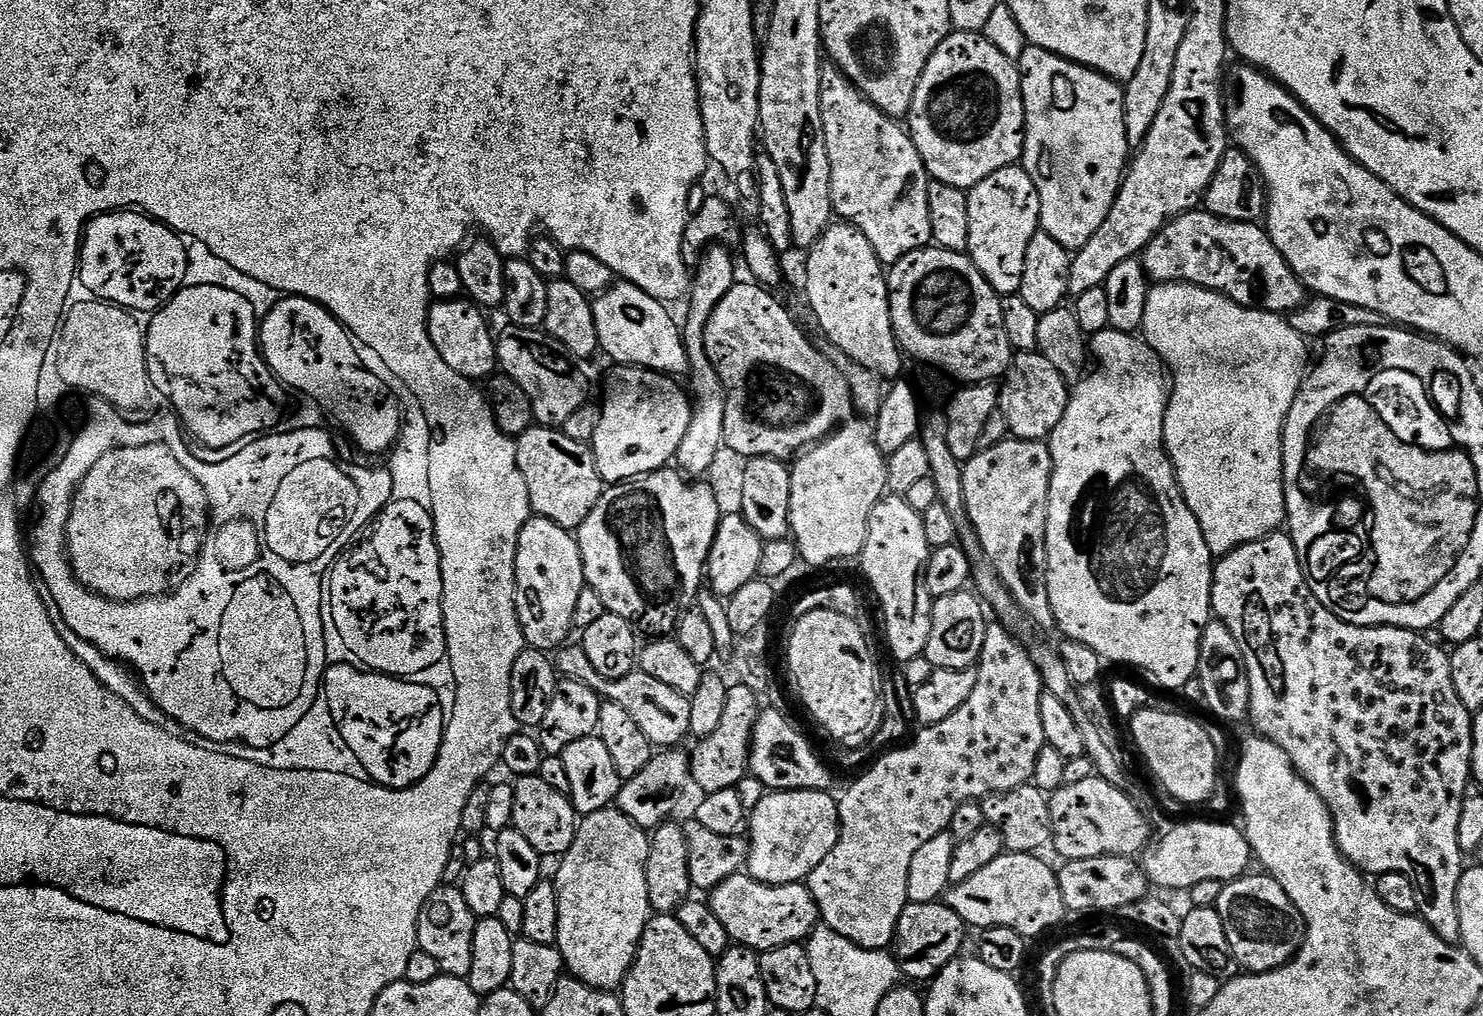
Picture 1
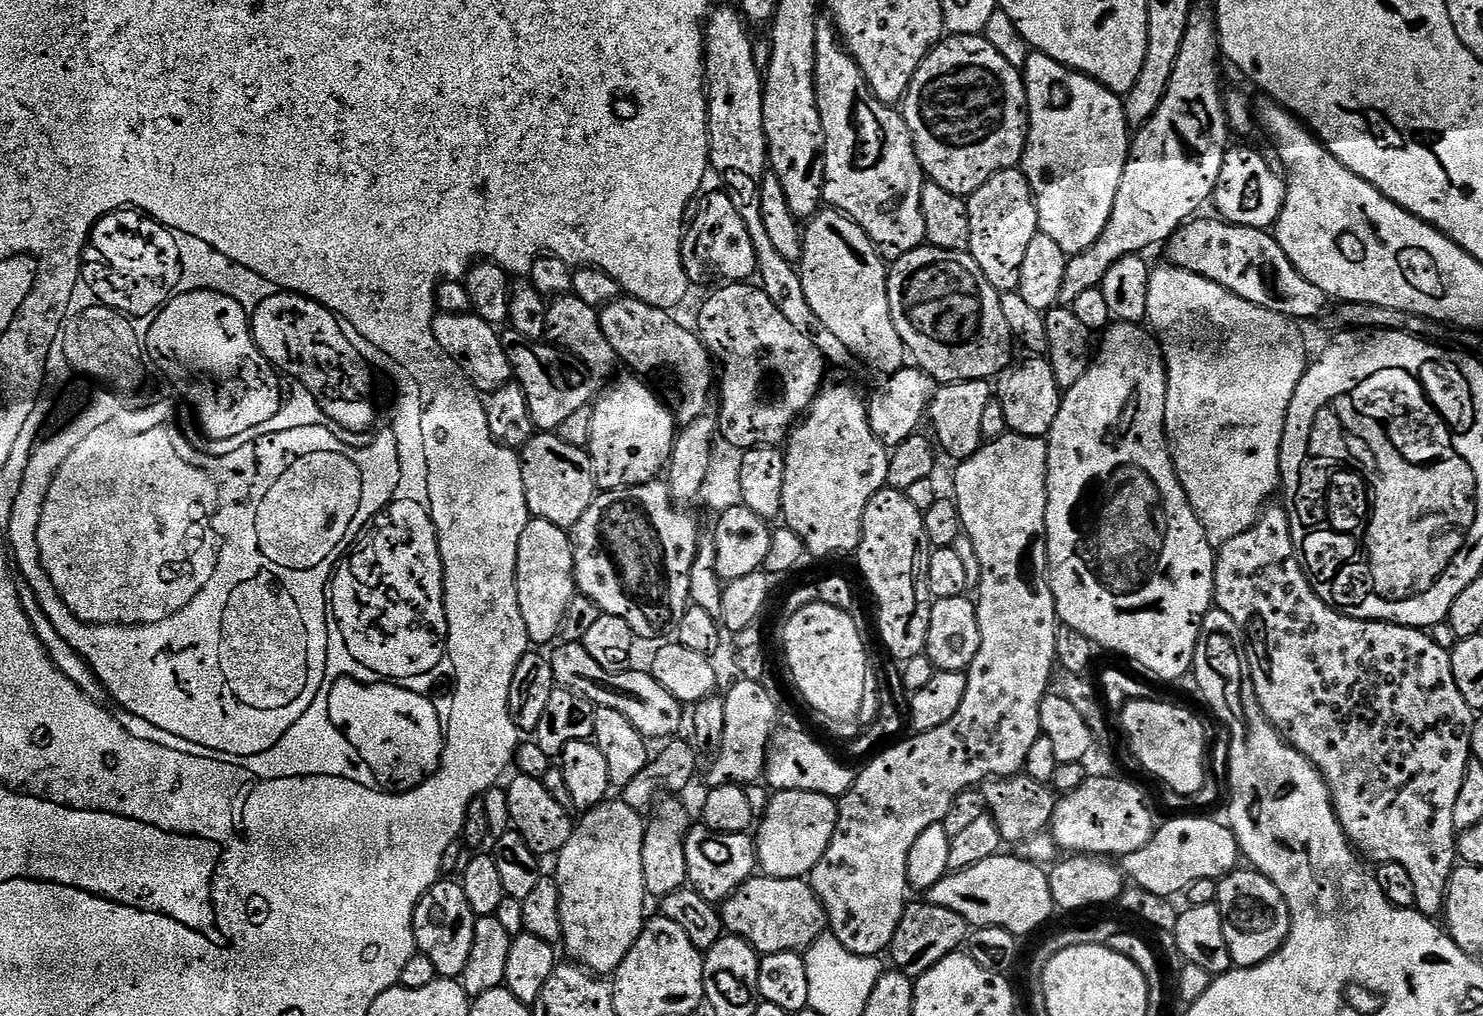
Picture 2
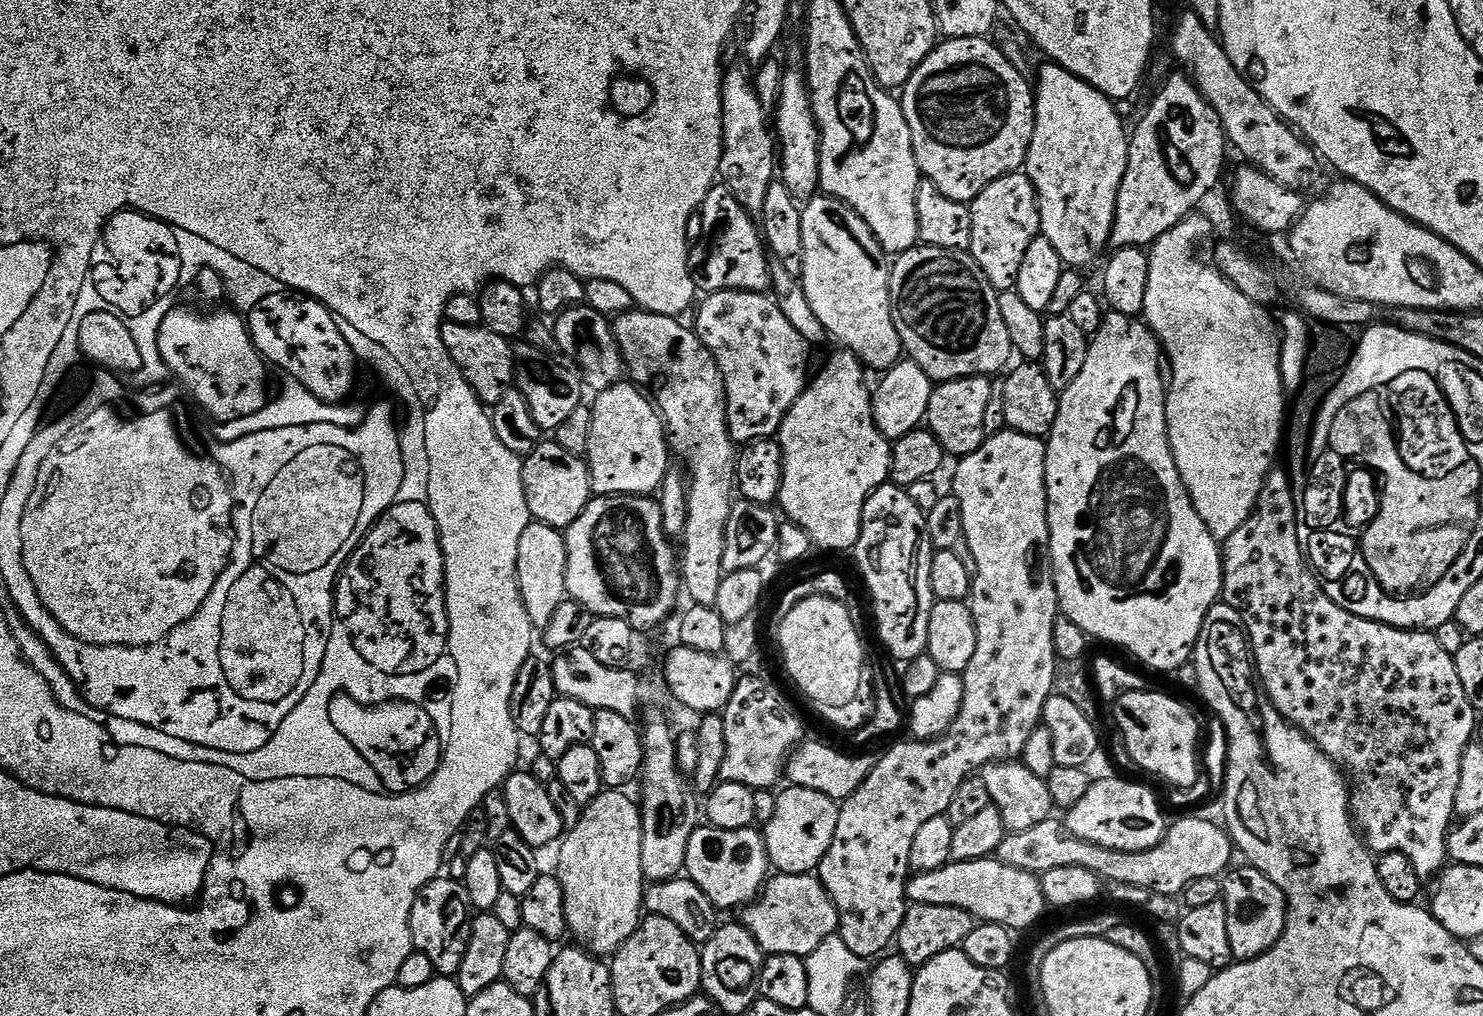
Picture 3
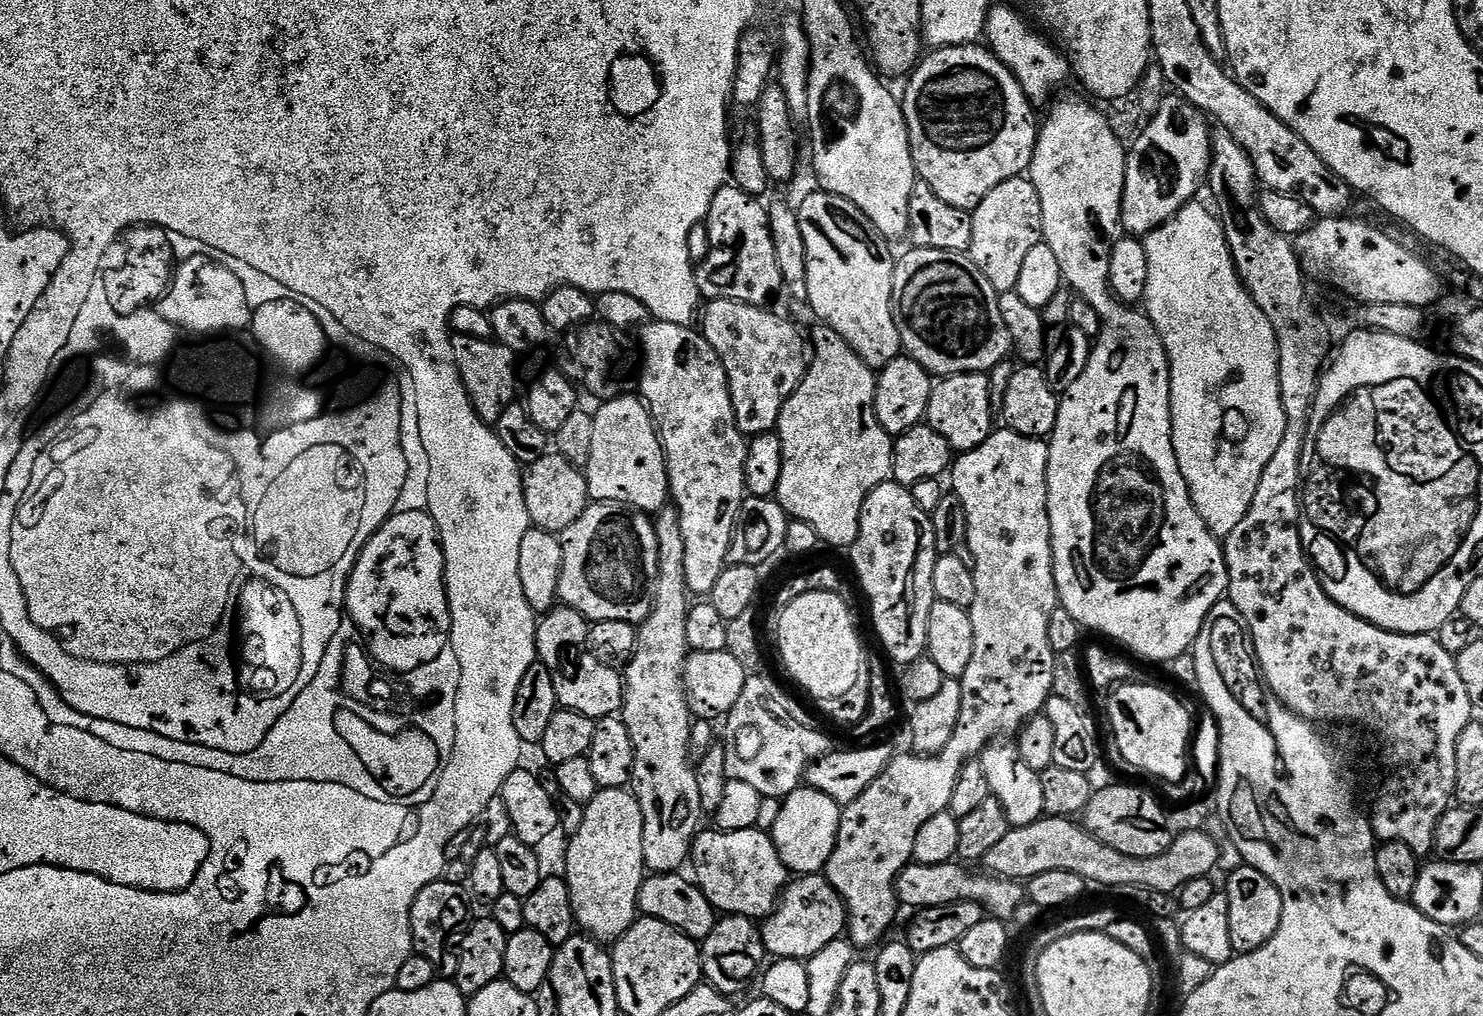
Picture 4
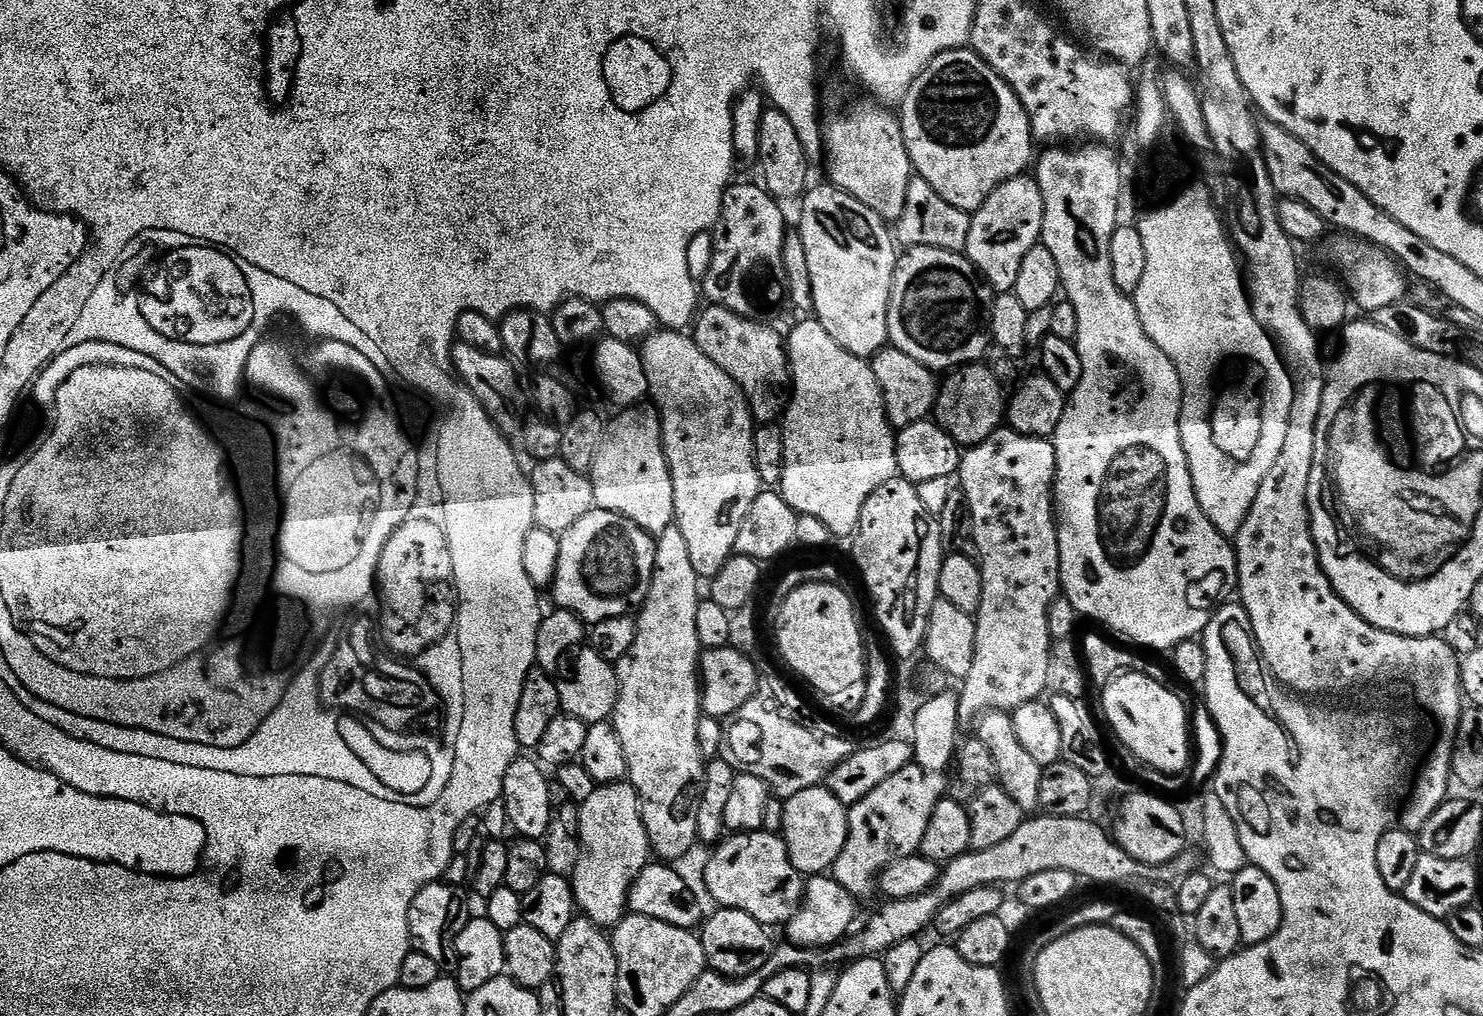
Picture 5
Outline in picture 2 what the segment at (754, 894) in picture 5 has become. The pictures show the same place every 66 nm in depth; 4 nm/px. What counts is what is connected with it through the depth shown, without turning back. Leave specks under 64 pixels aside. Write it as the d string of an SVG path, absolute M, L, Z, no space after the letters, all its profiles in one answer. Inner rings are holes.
M702 822L693 823L688 830L686 838L686 870L688 871L688 884L695 888L702 898L709 900L711 904L719 905L728 899L738 886L742 886L757 871L756 841L748 832L716 832L707 828Z

